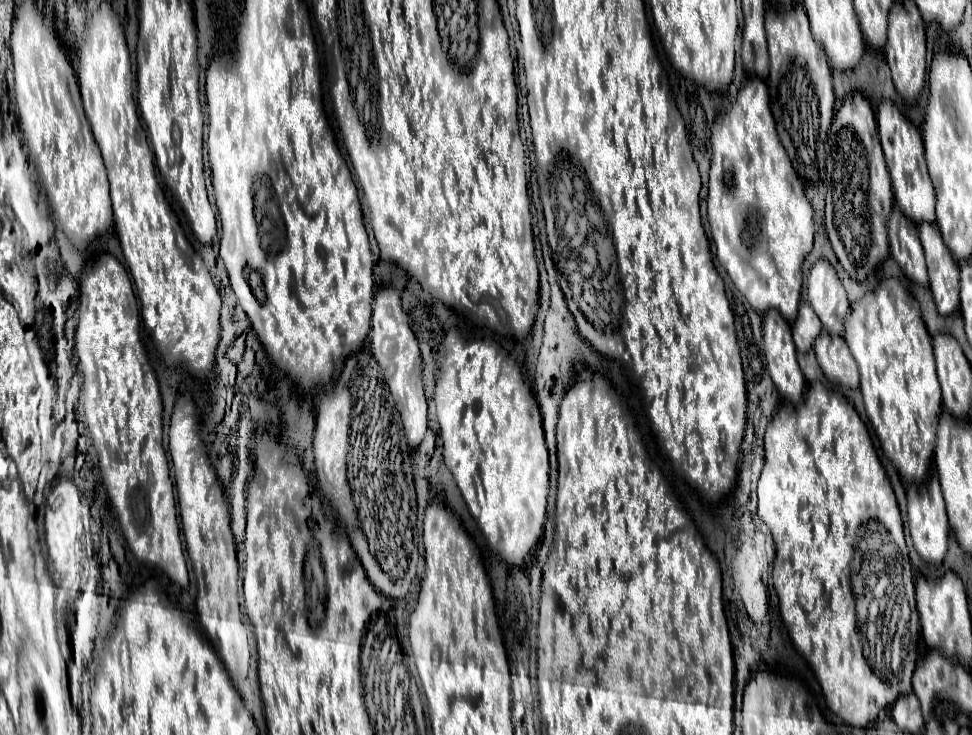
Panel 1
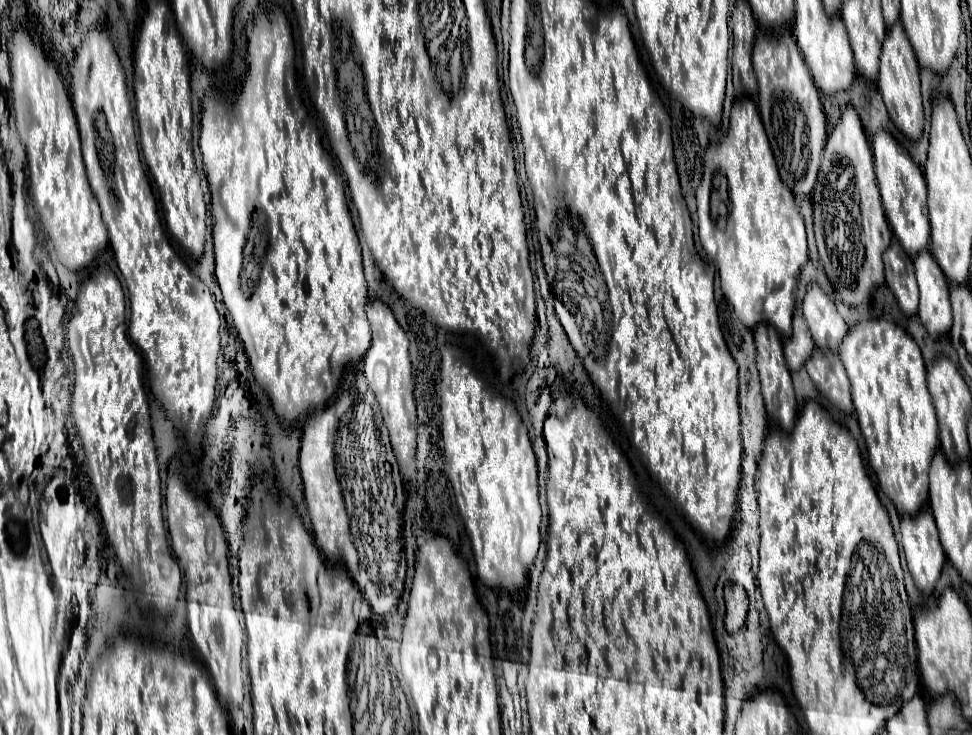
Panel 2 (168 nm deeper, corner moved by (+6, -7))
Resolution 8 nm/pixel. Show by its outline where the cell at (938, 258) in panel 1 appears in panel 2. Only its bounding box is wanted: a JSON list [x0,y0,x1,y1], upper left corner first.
[914,251,952,337]

